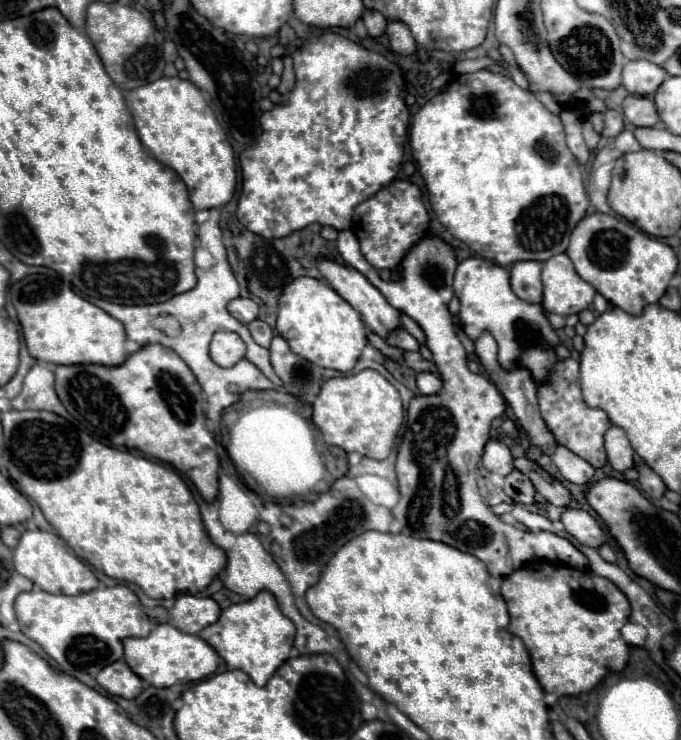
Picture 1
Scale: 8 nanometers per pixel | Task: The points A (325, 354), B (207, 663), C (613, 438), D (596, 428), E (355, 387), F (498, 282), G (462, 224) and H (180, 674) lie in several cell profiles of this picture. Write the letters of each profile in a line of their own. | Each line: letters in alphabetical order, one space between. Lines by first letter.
A
B H
C
D
E
F
G

